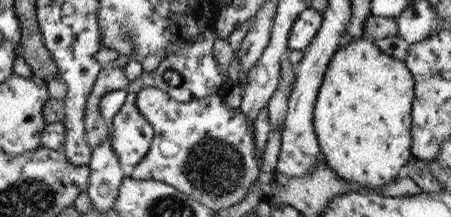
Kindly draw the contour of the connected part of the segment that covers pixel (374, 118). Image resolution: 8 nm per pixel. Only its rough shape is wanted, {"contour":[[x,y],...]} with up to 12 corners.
{"contour":[[365,37],[312,109],[330,171],[382,187],[409,151],[413,79]]}

